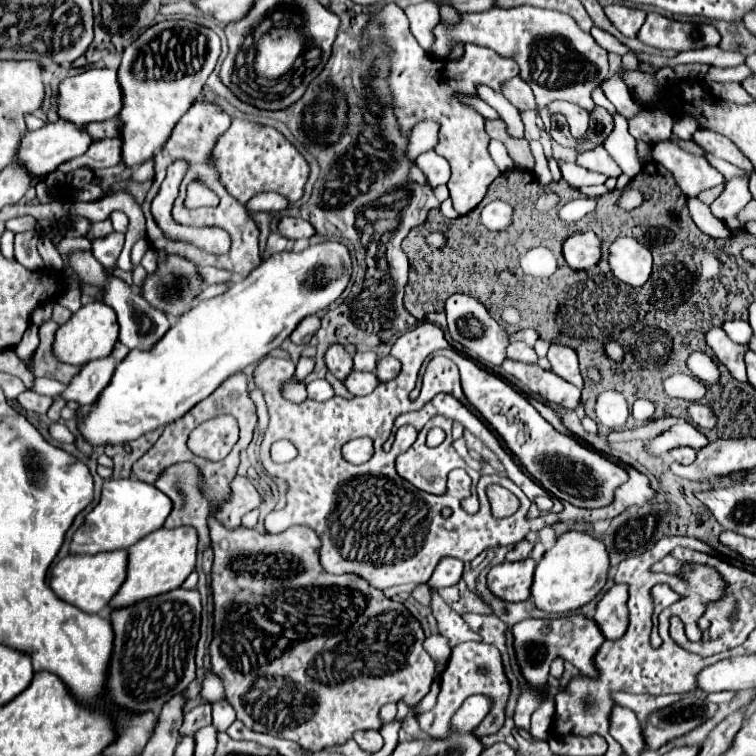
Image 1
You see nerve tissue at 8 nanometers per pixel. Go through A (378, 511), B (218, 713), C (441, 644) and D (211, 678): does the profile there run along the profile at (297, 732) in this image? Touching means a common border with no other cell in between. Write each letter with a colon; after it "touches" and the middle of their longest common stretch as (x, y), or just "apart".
A: touches (318, 555)
B: touches (232, 707)
C: touches (430, 655)
D: touches (222, 682)

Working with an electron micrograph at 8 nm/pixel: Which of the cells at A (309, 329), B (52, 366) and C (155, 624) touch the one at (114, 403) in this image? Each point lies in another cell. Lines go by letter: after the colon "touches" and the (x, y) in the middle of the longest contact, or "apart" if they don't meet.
A: touches (299, 322)
B: apart
C: apart

